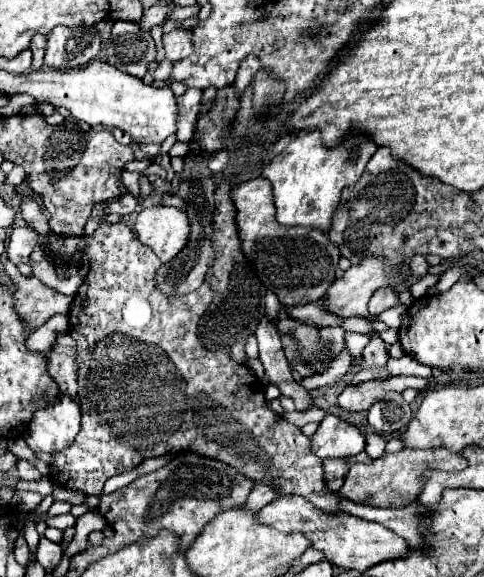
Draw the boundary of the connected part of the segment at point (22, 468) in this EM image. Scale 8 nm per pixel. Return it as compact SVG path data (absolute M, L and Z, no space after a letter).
M18 460L16 468L19 478L22 480L38 481L42 478L41 473L35 468L35 466L26 460Z

